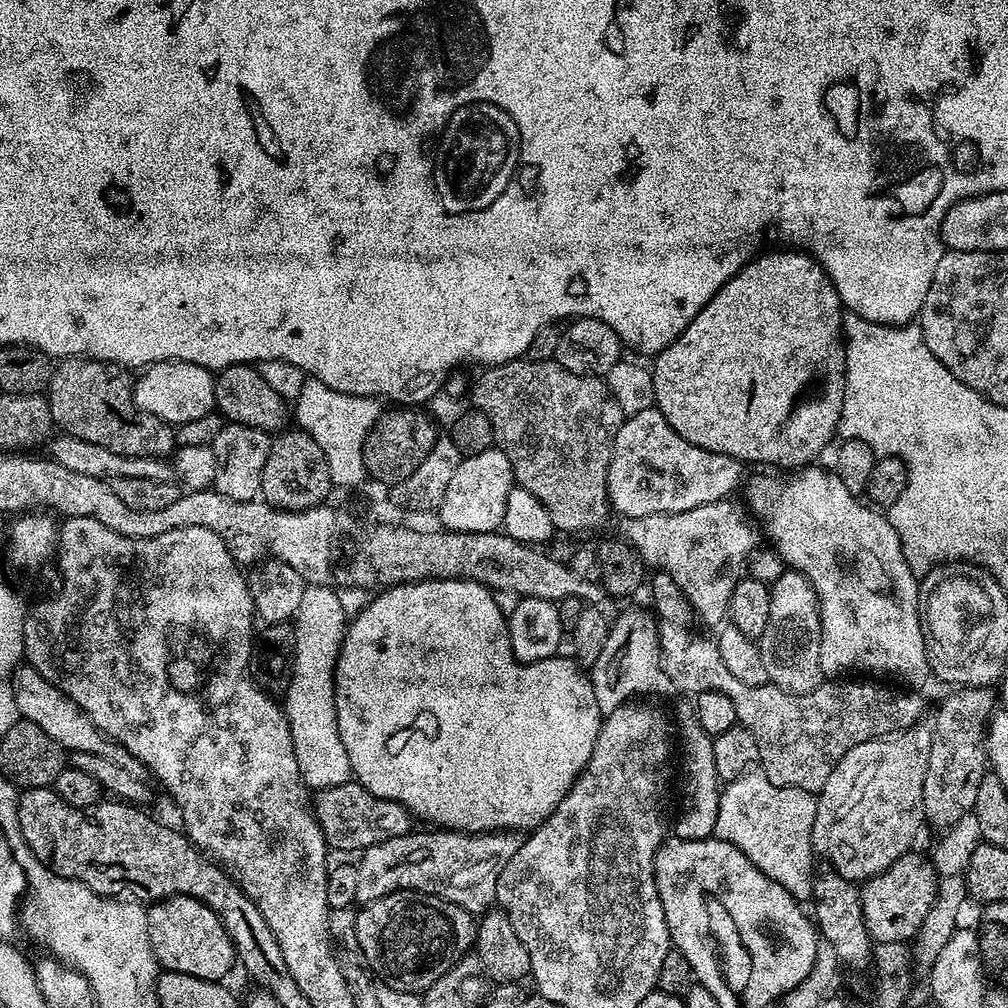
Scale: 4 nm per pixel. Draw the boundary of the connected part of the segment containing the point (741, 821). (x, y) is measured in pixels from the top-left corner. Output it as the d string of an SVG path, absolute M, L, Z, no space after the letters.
M749 769L722 789L713 835L738 846L768 880L778 882L796 900L809 901L815 875L812 848L816 796L797 787L778 787L766 778L761 769Z

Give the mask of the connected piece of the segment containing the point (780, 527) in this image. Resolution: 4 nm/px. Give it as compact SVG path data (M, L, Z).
M808 466L793 478L789 484L783 484L780 480L775 480L772 476L756 476L748 484L748 504L747 507L760 515L760 520L764 523L764 532L769 536L771 547L775 549L777 555L781 557L785 565L793 572L800 572L810 582L810 586L816 591L816 601L820 603L820 670L825 677L836 678L839 672L848 672L851 668L861 668L868 674L878 674L885 676L888 680L897 680L897 685L908 690L920 690L927 680L930 680L928 669L926 646L924 645L923 626L919 622L918 598L920 580L917 573L910 570L906 558L902 554L902 542L894 530L894 526L888 521L887 515L875 507L869 506L857 493L846 490L842 486L842 478L838 478L835 471L817 466Z

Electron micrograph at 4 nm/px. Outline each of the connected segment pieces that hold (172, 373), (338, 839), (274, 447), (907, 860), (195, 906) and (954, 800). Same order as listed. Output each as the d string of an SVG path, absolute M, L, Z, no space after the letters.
M160 360L156 364L147 365L135 377L132 393L137 406L173 426L202 418L202 414L210 414L216 408L216 381L213 373L185 360Z
M355 782L317 791L314 796L314 815L329 849L336 851L337 848L340 852L363 853L378 842L405 836L414 828L414 817L407 808L398 802L378 798Z
M284 430L273 439L266 466L262 470L260 496L265 504L281 508L283 512L305 512L308 508L319 508L325 503L328 491L334 485L327 465L326 454L311 434L303 430Z
M909 850L884 872L863 881L859 885L859 890L862 918L873 941L876 944L882 942L902 944L916 937L922 922L926 922L926 914L930 914L936 901L938 873L927 855L919 856L916 850Z
M168 896L165 900L149 903L146 913L150 942L161 969L220 982L231 970L232 963L237 963L232 939L226 934L216 912L193 896Z
M957 687L940 704L936 724L931 725L932 749L922 786L923 819L939 830L947 830L963 815L971 813L978 798L979 784L986 775L984 738L998 700L991 687Z

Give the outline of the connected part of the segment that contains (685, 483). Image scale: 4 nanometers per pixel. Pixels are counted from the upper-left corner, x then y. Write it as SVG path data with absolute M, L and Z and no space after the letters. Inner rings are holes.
M653 406L627 417L616 435L608 471L608 502L620 516L649 516L694 510L703 504L729 499L745 479L745 465L733 456L702 450L666 422Z

